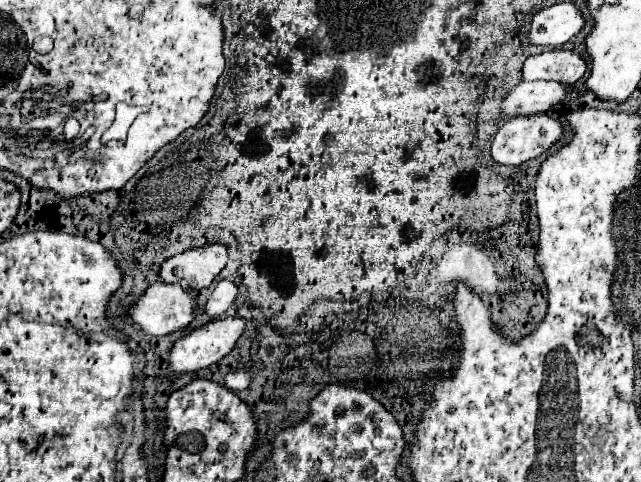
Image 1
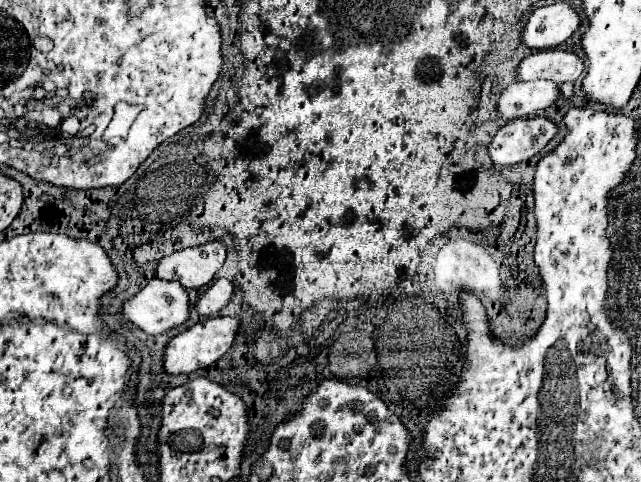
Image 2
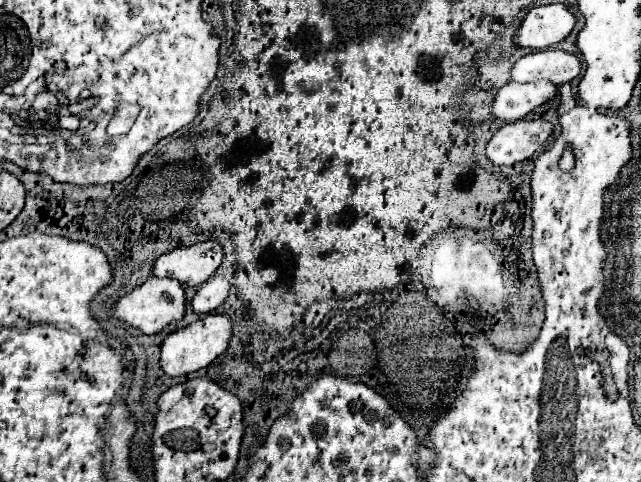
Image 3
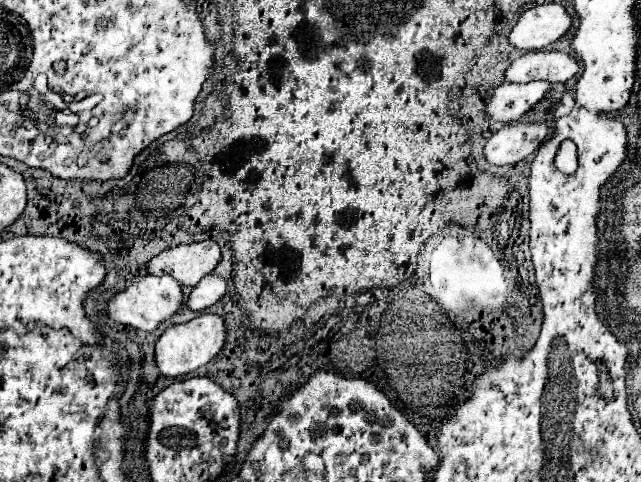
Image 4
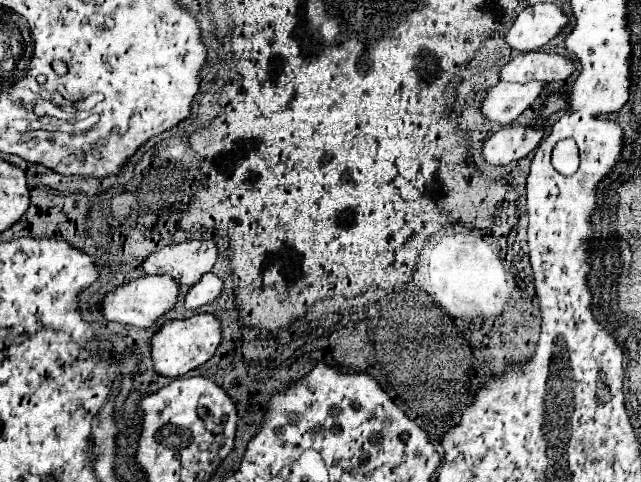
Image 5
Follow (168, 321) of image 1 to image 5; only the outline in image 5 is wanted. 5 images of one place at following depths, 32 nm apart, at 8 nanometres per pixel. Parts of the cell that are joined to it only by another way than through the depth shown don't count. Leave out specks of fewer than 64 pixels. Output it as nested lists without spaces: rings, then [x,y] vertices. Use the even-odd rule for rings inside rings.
[[[144,276],[108,292],[98,304],[98,312],[112,322],[124,322],[124,324],[148,328],[154,324],[156,318],[160,318],[164,312],[168,312],[174,306],[176,296],[178,296],[178,284],[170,276]]]

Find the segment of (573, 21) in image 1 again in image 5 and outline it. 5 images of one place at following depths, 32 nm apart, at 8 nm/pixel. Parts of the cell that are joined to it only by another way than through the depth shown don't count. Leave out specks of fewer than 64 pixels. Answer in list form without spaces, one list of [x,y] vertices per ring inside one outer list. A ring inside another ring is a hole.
[[[554,4],[528,6],[518,14],[504,40],[510,48],[520,52],[540,50],[566,26],[566,22],[568,18]]]

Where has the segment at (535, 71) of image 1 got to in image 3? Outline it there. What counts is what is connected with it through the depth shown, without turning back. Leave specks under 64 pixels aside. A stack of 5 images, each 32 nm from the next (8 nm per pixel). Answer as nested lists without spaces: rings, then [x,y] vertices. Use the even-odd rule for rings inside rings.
[[[560,50],[530,52],[516,60],[510,70],[512,82],[548,80],[552,84],[564,84],[580,74],[580,60],[574,54]]]

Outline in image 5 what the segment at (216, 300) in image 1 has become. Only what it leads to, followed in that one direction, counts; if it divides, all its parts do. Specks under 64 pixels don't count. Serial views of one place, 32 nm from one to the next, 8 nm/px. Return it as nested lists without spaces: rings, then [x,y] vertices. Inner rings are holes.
[[[208,272],[200,278],[200,282],[196,282],[188,290],[188,294],[184,298],[184,306],[190,310],[196,310],[198,306],[212,302],[220,294],[220,290],[222,290],[222,280],[216,274]]]

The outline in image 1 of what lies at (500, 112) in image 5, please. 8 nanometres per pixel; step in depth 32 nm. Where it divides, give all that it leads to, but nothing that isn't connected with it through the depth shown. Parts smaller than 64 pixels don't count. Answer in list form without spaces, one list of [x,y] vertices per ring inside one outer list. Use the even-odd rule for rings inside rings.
[[[518,82],[502,100],[502,114],[508,118],[514,116],[532,116],[548,112],[552,106],[576,98],[576,92],[566,92],[558,82]]]

